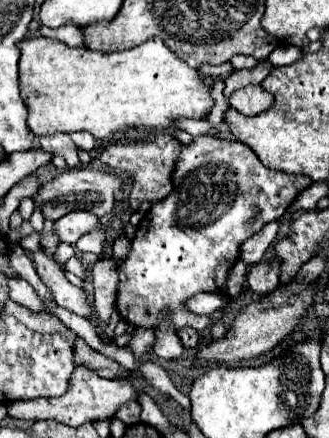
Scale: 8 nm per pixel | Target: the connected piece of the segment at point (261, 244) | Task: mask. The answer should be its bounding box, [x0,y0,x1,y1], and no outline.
[241,212,293,266]

